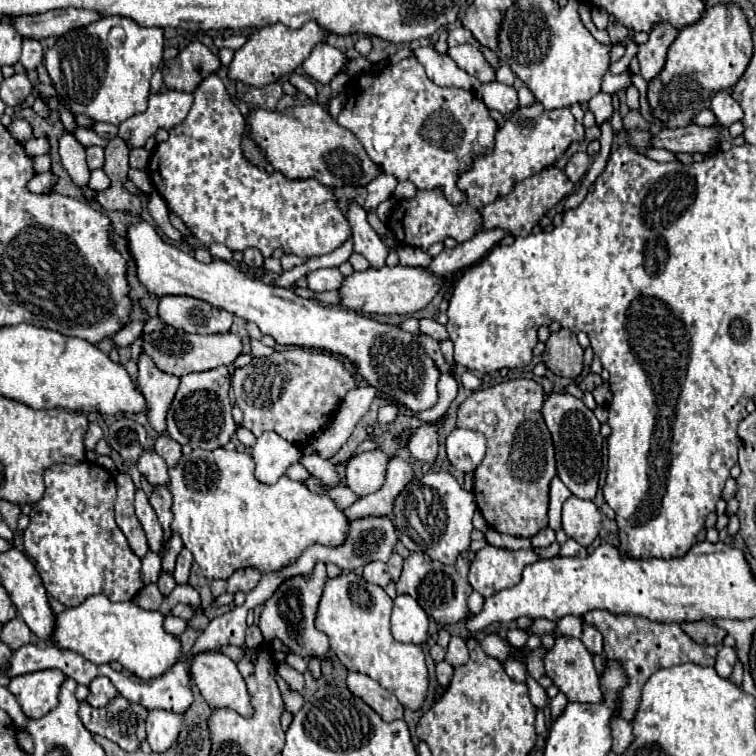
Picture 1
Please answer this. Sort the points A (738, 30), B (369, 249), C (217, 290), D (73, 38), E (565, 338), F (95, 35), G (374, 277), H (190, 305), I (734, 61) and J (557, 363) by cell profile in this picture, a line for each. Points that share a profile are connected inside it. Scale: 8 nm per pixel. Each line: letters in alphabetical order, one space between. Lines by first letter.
A I
B
C
D F
E J
G
H

